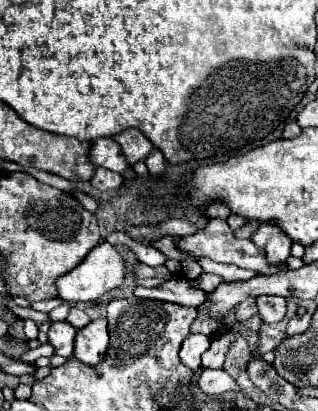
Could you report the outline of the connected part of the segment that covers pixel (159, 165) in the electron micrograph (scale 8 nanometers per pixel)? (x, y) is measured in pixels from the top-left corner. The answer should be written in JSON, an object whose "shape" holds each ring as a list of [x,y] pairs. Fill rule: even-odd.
{"shape":[[[154,148],[154,150],[150,152],[150,156],[146,158],[146,166],[148,166],[150,174],[154,174],[154,176],[162,174],[164,164],[166,164],[166,162],[164,162],[164,154],[162,154],[158,148]]]}

